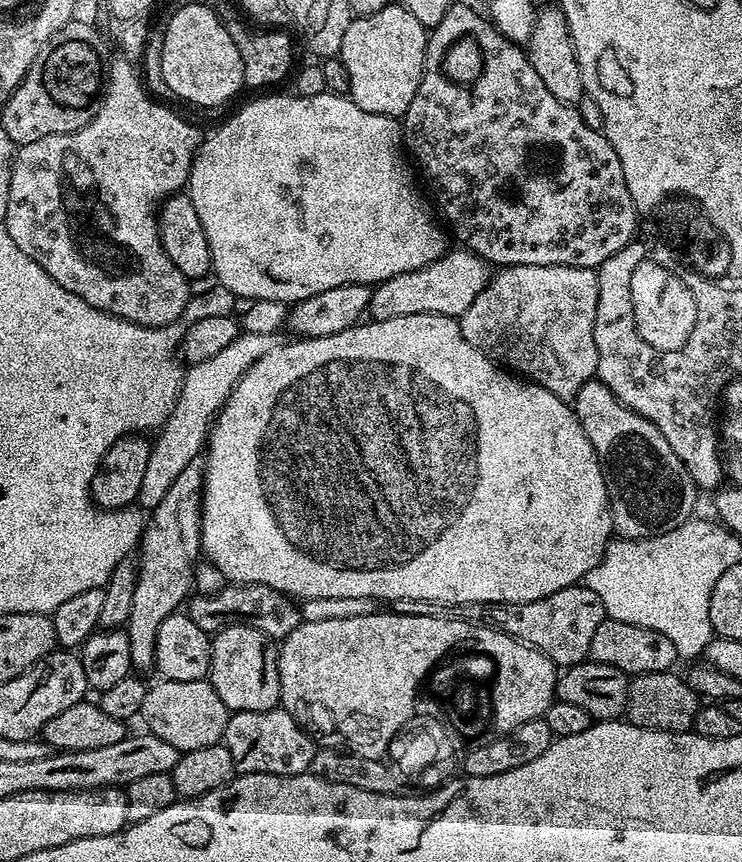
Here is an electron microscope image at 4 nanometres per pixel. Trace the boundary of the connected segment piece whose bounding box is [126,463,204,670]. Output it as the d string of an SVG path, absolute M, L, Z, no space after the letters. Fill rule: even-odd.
M192 463L174 480L167 490L162 502L151 509L144 525L144 534L138 545L138 571L134 586L134 606L130 606L130 618L126 625L128 641L130 642L130 658L133 669L151 669L156 662L156 639L158 626L166 622L171 612L177 611L189 599L193 591L193 569L196 568L202 556L200 546L200 514L202 511L202 491L204 488L204 469Z

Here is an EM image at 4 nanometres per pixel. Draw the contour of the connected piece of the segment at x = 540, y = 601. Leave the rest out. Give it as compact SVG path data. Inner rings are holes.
M583 583L572 584L558 590L546 598L538 598L525 604L487 605L487 623L508 633L509 636L537 648L544 656L549 656L557 666L583 664L589 659L590 641L598 626L606 619L602 598L594 594Z

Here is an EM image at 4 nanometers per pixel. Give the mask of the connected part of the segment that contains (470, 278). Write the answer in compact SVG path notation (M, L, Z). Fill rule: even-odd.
M449 250L442 258L418 270L398 274L375 285L372 288L367 315L372 320L406 318L406 314L438 314L458 318L463 312L470 310L470 302L474 302L474 298L482 294L484 285L490 279L490 272L487 272L489 269L485 261L481 260L475 252L460 251Z

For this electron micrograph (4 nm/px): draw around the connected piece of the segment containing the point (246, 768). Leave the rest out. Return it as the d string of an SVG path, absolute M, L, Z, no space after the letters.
M283 707L270 710L233 712L226 722L222 743L230 750L234 766L241 776L246 774L278 774L279 776L301 776L308 771L317 745L311 736Z

